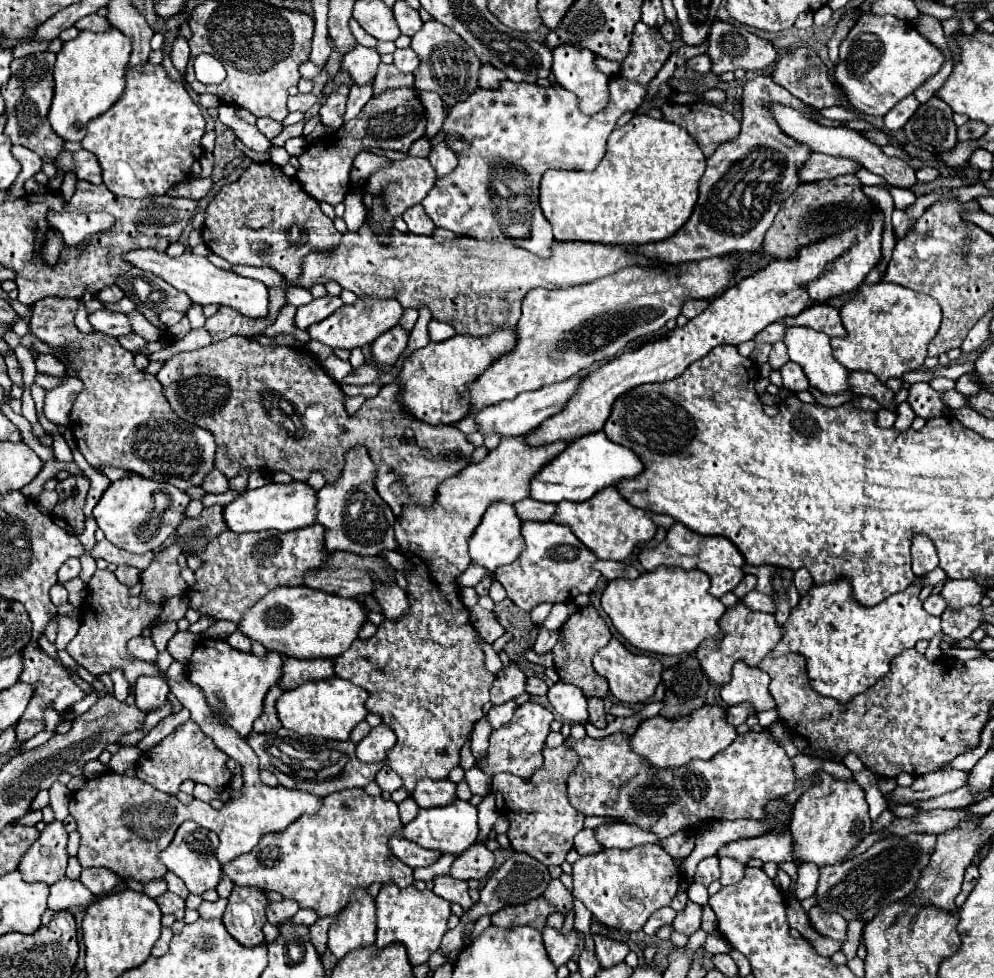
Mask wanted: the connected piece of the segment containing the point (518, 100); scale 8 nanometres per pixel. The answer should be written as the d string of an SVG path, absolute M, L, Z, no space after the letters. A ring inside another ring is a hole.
M505 79L503 83L499 83L499 87L495 91L477 89L463 103L457 103L455 107L451 107L449 115L443 121L441 133L445 133L447 147L451 147L457 153L458 165L449 175L435 181L433 191L429 191L429 195L421 203L425 207L425 213L433 219L433 223L437 227L449 229L457 235L467 235L467 237L477 237L477 239L493 239L493 241L501 241L501 243L509 239L509 243L513 243L517 247L525 247L527 251L531 251L539 257L547 257L551 253L551 243L553 243L551 223L547 223L543 219L543 211L539 205L529 205L529 199L535 197L539 191L539 181L541 181L543 173L549 169L549 165L551 165L551 169L593 171L605 155L605 143L607 143L607 137L611 135L611 131L615 129L617 119L627 111L635 111L643 103L645 93L647 93L647 89L641 87L639 83L625 81L625 79L611 79L607 107L603 111L587 117L577 109L577 97L571 91L563 91L563 87L559 87L559 85L539 87L537 83L525 83L525 81L515 83L515 81ZM505 163L513 165L513 167L521 167L521 169L497 167L497 165L505 165ZM517 171L523 173L523 175L519 175L523 179L523 187L521 187L523 193L521 193L521 197L517 197L517 205L493 205L491 181L505 183L509 177L517 177L515 175ZM511 223L527 225L529 237L523 237L523 239L509 237L505 227Z

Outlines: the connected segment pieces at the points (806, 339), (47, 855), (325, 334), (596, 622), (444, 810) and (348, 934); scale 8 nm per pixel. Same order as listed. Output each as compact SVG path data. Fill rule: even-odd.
M789 327L783 343L789 349L789 359L801 365L801 369L805 371L811 387L817 387L819 391L823 391L827 395L839 395L839 393L849 393L851 391L849 371L847 371L847 367L843 367L833 357L833 349L829 345L827 335L823 335L821 331L811 331L807 327Z
M53 821L45 827L39 839L29 847L19 863L19 871L25 881L47 883L53 885L67 867L67 831L63 823Z
M359 297L357 305L343 305L339 311L329 315L327 319L311 325L307 329L311 341L325 343L333 349L355 349L371 345L373 339L377 339L381 333L393 329L403 315L403 307L395 299L371 299L371 297Z
M589 603L585 607L581 607L575 615L571 615L567 619L567 623L561 627L559 631L559 641L557 645L553 647L553 663L555 663L555 669L559 673L559 679L563 683L573 683L577 685L585 697L601 697L605 699L609 695L609 687L607 687L607 681L597 675L597 671L591 667L591 659L593 655L603 649L607 643L611 641L611 631L607 627L607 623L599 617L597 609Z
M455 799L447 807L419 809L419 815L411 823L407 823L405 831L403 831L405 839L409 839L425 849L433 849L439 853L453 853L453 855L461 855L463 851L467 851L475 843L477 835L479 835L477 809L469 801L461 801L461 799Z
M365 889L351 895L349 905L329 927L327 947L335 959L343 959L349 951L375 943L375 903Z

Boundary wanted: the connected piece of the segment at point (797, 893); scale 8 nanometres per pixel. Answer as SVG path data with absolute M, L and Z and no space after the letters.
M801 863L795 887L787 897L797 899L797 901L803 901L803 899L811 897L817 889L817 879L819 879L819 867L815 867L813 863Z

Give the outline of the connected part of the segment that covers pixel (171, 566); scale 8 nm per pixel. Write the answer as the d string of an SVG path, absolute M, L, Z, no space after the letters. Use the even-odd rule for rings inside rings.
M169 545L163 549L155 561L141 573L141 595L151 603L165 603L175 595L183 595L189 587L181 579L181 567L177 565L177 557L181 547Z

